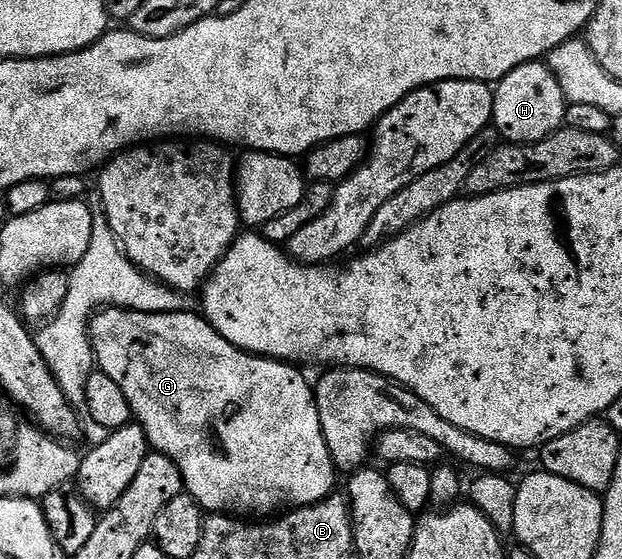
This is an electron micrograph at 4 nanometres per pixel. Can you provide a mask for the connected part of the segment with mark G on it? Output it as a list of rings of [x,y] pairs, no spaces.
[[[103,308],[90,319],[90,347],[94,350],[97,369],[124,392],[124,400],[128,400],[133,421],[144,428],[146,439],[157,453],[168,456],[180,468],[182,485],[188,493],[198,501],[203,511],[229,514],[231,516],[278,516],[283,512],[298,510],[301,506],[314,506],[320,500],[335,493],[334,474],[336,467],[328,452],[328,444],[324,440],[324,432],[320,428],[320,412],[316,408],[314,386],[306,383],[297,365],[280,362],[276,358],[262,358],[259,354],[250,354],[246,350],[236,348],[212,324],[207,322],[201,313],[190,314],[189,309],[180,312],[164,312],[149,314],[135,310],[119,310]]]

